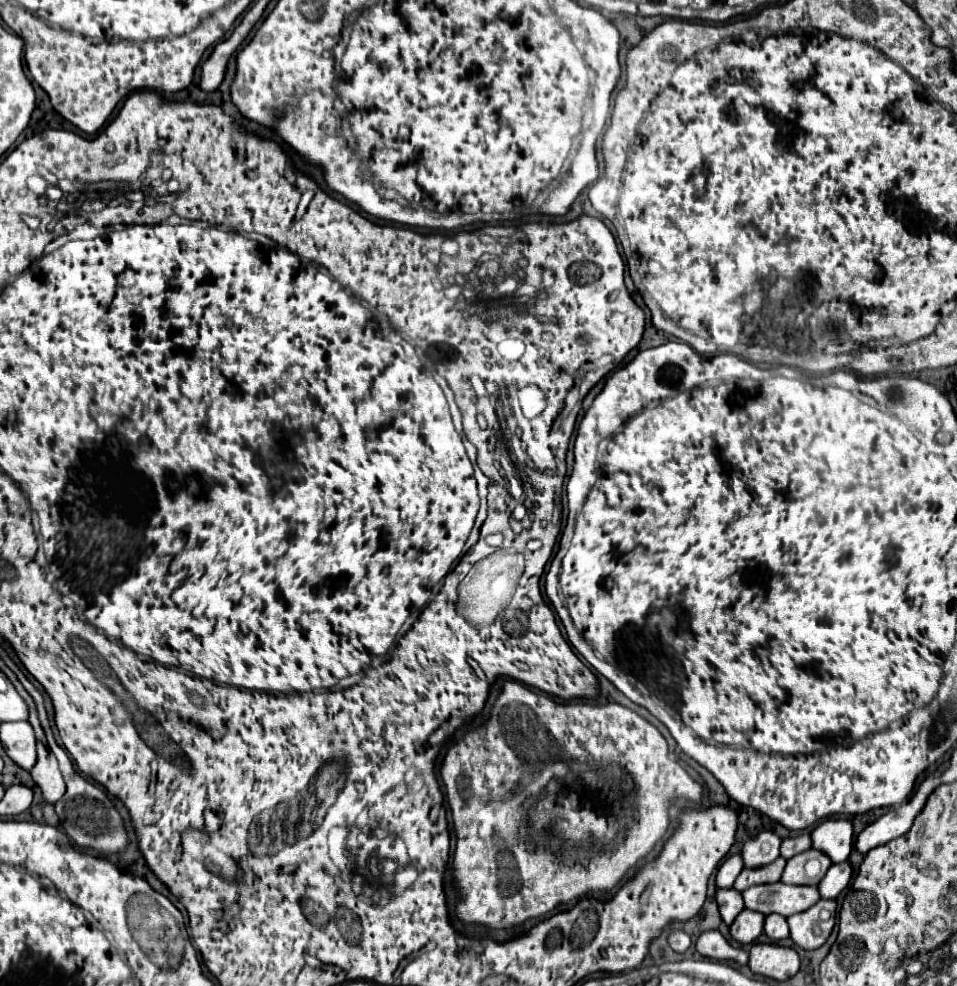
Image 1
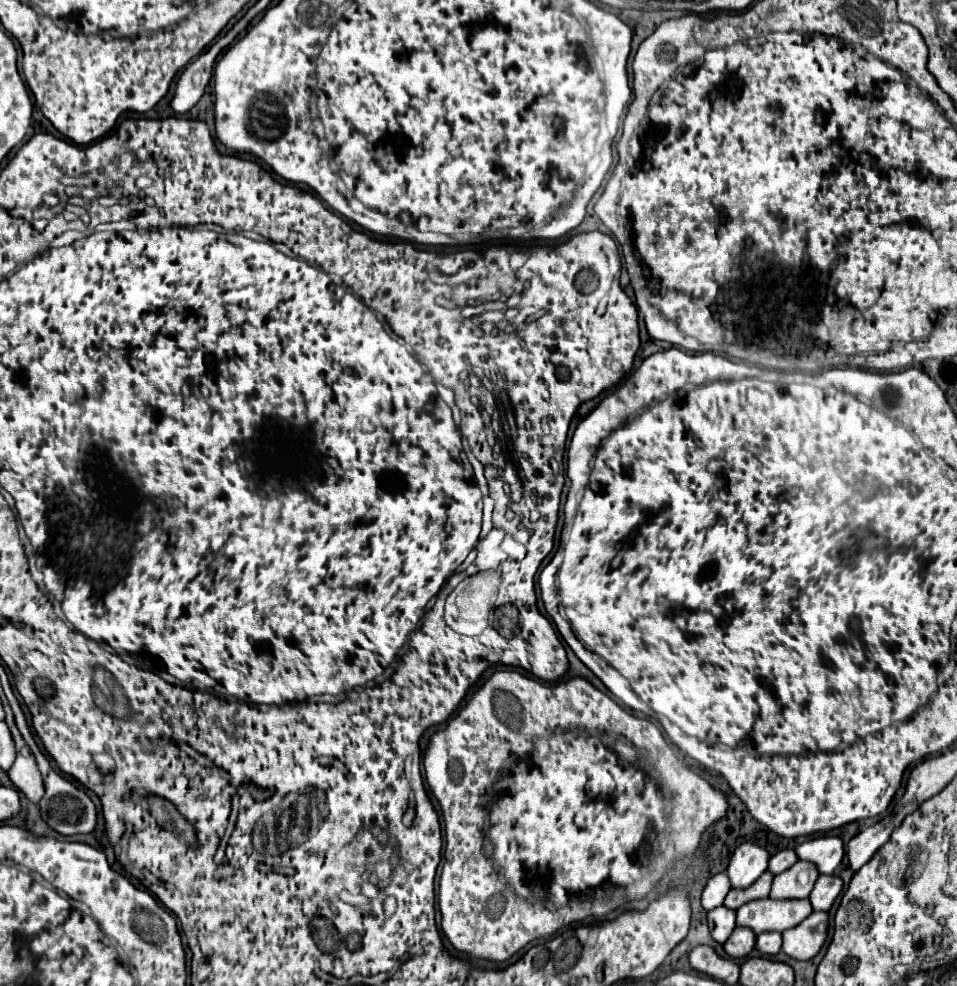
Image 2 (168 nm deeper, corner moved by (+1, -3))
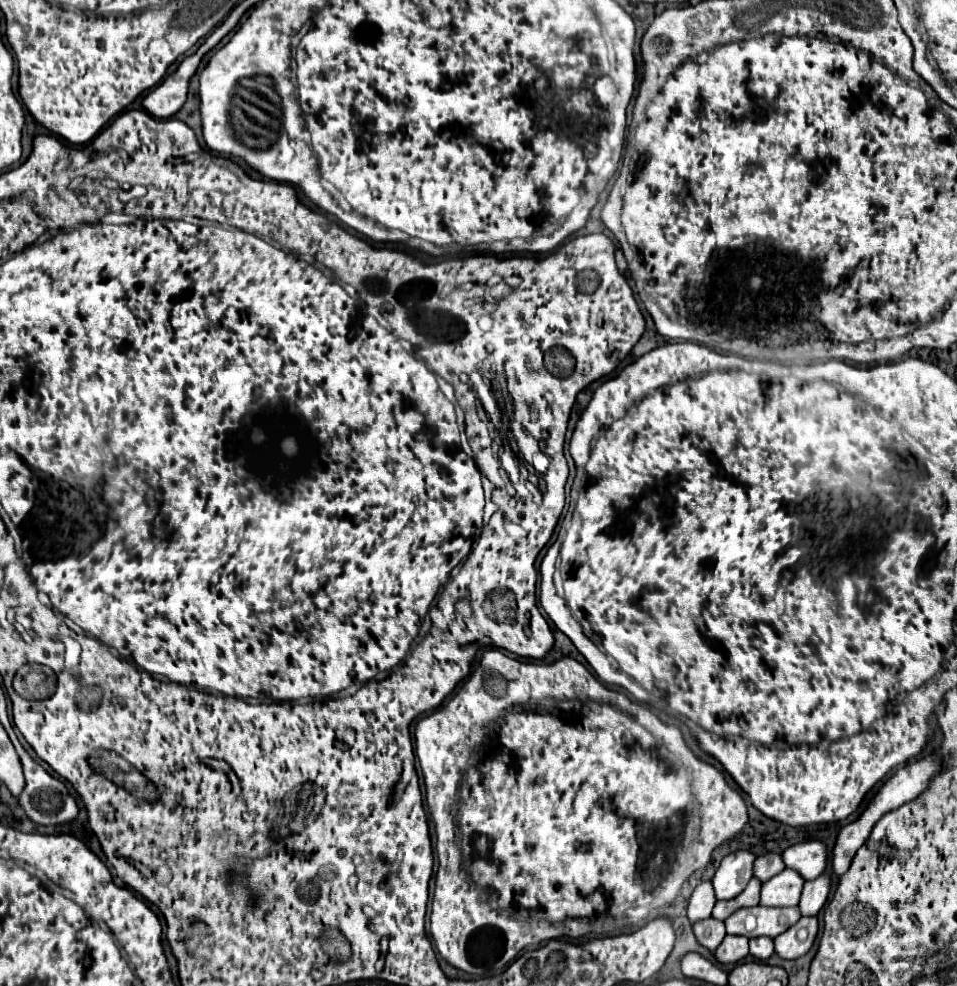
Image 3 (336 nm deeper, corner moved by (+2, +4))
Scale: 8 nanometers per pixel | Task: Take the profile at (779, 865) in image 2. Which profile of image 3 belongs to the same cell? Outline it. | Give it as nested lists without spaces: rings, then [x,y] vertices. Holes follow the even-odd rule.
[[[767,853],[767,855],[761,855],[755,859],[753,863],[753,877],[757,877],[761,883],[769,881],[771,877],[775,877],[777,873],[781,873],[785,869],[783,865],[783,859],[781,855],[775,855],[775,853]]]

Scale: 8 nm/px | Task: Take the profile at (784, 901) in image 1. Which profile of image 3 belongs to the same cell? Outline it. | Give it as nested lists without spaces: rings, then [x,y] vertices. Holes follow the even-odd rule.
[[[749,907],[739,909],[731,917],[725,919],[727,935],[743,935],[747,939],[755,937],[771,937],[775,939],[783,931],[787,931],[795,921],[799,921],[801,913],[797,907]]]

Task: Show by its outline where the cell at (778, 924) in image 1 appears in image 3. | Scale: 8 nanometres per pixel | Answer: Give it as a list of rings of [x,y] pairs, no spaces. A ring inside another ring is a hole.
[[[757,937],[749,941],[749,955],[753,955],[759,961],[765,961],[773,955],[773,939],[769,937]]]

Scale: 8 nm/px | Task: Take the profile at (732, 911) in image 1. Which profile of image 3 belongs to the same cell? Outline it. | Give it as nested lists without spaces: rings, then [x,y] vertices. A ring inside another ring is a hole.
[[[711,917],[707,921],[695,923],[693,933],[695,933],[697,941],[709,951],[715,951],[719,947],[719,943],[723,941],[723,937],[727,935],[723,921],[717,921],[717,919],[711,919]]]

